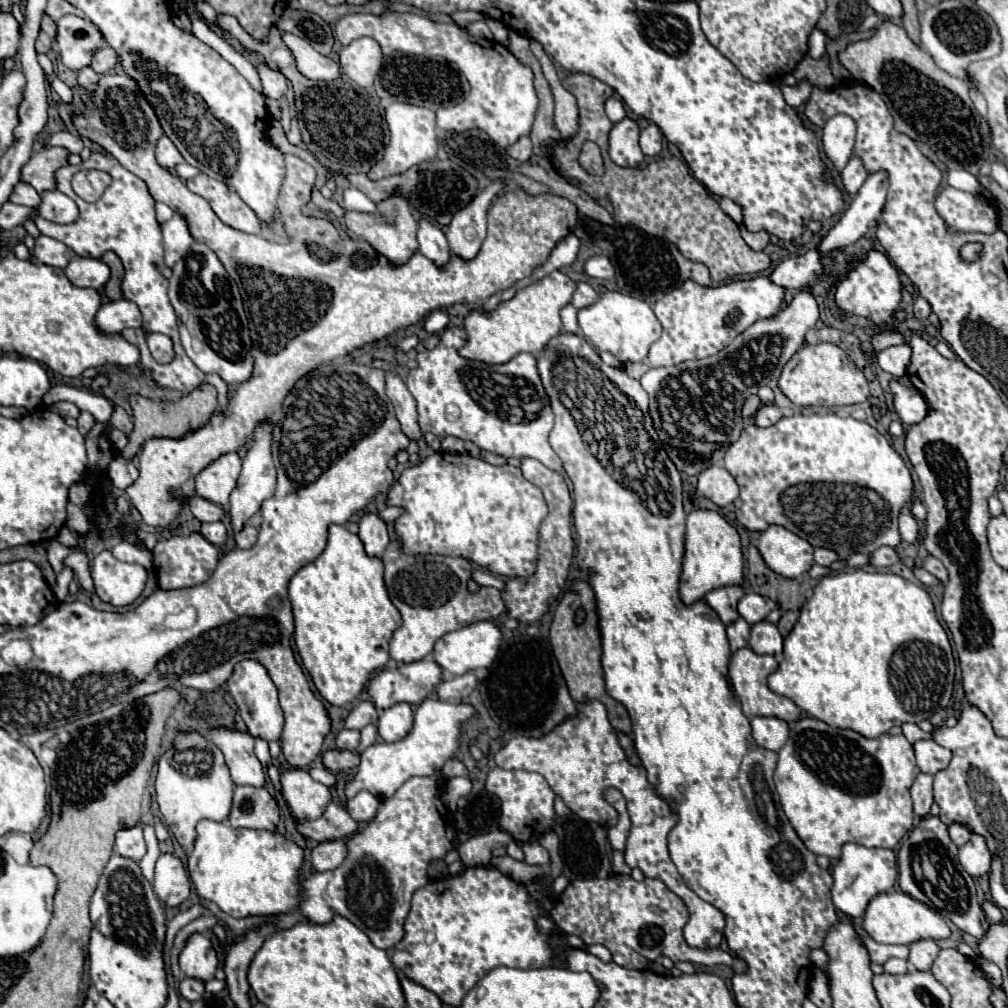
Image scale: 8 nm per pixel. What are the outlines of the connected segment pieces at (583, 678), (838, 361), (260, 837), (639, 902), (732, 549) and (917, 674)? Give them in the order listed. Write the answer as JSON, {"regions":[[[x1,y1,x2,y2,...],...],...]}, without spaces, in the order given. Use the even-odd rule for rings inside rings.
{"regions":[[[576,580,574,584,574,592,568,592,560,598,558,608,554,612,554,620,550,626,550,644,554,650,554,656,560,664,562,676,568,684,570,696,574,698,574,702,590,702,590,700,600,700,606,710,608,710,608,718,610,724,624,734,632,734,632,726,630,726,630,718,626,708,616,702,614,698,610,698,606,694,604,688,604,672,602,672,602,664,600,664,600,656,602,656,602,638,600,638,600,626,598,626,598,614,596,614,596,600,594,600,594,592,590,588,588,582,584,580],[578,608,586,610,586,620,584,624,574,624,574,612]],[[810,344,800,348,780,374,780,390,796,406,846,406,868,398,868,382,850,356,836,344]],[[214,820,198,824,196,846,188,856,188,872,196,892,234,918,278,916,296,910,302,902,298,884,302,864,304,850,282,834,234,828]],[[614,874,604,880,574,880,558,896,554,908,550,910,552,920,566,934,580,936,586,946,602,944,610,950,612,962,644,970,648,962,658,956,668,956,672,962,688,960,692,964,728,964,736,972,744,972,746,964,736,956,716,950,698,950,690,948,682,936,682,928,688,922,688,910,684,902,666,888,664,882,644,878,642,882,632,880,626,874]],[[694,510,686,518,684,564,680,576,680,598,686,606,702,600,710,590,722,586,742,586,744,582,744,556,738,532,714,510]],[[850,570,850,572,842,572,836,576,824,576,818,586,814,588,812,598,808,598,800,610,800,618,798,618,798,626,792,628,792,632,784,638,784,660,778,666,778,670,774,674,768,676,768,688,774,694,786,696,790,698,800,710,808,712,810,716,826,722,828,726,834,728,848,728,854,730,866,738,876,738,880,734,886,734,892,726,900,726,904,722,922,722,928,720,932,714,936,714,938,710,944,710,950,702,952,696,952,682,954,682,954,658,952,658,952,648,948,642,948,636,944,632,944,628,940,626,932,600,928,596,928,592,922,586,916,586,908,580,904,580,902,576,896,576,892,572,864,572,864,570]]]}

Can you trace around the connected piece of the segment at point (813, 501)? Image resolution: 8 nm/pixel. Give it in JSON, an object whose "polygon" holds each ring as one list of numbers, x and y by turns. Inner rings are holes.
{"polygon":[[834,412,828,414,812,414,812,416,802,416,802,414,794,414,790,418,780,418,774,426,770,428,758,428,758,426,746,426,742,430,742,436,728,448,726,456,724,456,724,468,734,476,734,480,740,486,740,496,734,500,736,506,736,520,746,526,748,530,756,530,762,532,766,526,778,524,784,526,788,530,794,530,794,534,798,534,800,538,806,538,814,548,822,546,822,548,830,548,834,550,840,558,846,558,854,552,862,552,862,554,872,554,874,550,878,550,880,546,892,546,896,548,900,544,900,534,898,534,898,514,902,510,902,506,906,502,912,500,914,494,914,484,912,484,912,476,910,470,906,468,902,456,890,446,890,442,870,424,866,422,858,422,852,416,848,418,840,418]]}

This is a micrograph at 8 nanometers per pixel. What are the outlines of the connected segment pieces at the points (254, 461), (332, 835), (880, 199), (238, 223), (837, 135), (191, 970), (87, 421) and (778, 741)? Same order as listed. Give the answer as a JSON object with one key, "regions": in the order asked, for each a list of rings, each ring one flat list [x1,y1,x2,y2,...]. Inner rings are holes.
{"regions":[[[260,422,254,428,252,434,252,444,242,460,242,472,238,478,238,486,232,490,230,494,230,526,234,532,242,530,242,526,260,512,260,506,266,498,270,498,274,494,274,486,276,486,276,470,274,470,274,462,272,462,272,454,270,454,270,444,272,444,272,422]],[[330,802,326,806,326,812,322,818,318,820,298,820,296,828,304,838,312,838,316,842,326,842,326,840,344,840,350,838,350,834,356,834,358,830,358,822,354,822,354,818,350,818,350,814]],[[878,170,866,178,854,202,838,220,838,224,828,232,828,236,818,244,820,254,828,254,836,248,844,248,854,244,858,238,866,234,872,220,876,222,882,214,886,202,889,180,884,170]],[[198,174,190,178,186,184,188,184,188,190,202,196,210,204,214,214,230,228,236,228,246,234,260,232,260,220,256,218,256,214,224,182,218,182,206,174]],[[836,114,826,122,822,142,826,156,834,162,838,170,842,170,850,160,854,150,854,138,856,138,856,124,850,116]],[[192,934,186,948,180,954,180,968,188,978,208,982,214,978,218,966,218,956,212,942,204,934]],[[82,412,80,414,80,418,78,418,78,430,80,430,82,436,86,436,92,430,94,424,96,424,96,420,94,420,94,416,90,412]],[[754,716,750,718,752,736,758,746,766,750,780,750,788,738,788,724,780,718,764,718]]]}

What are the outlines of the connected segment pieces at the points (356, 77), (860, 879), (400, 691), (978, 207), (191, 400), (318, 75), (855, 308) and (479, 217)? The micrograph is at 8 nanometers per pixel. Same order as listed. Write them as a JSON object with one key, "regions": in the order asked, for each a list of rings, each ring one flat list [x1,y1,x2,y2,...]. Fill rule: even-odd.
{"regions":[[[356,38,340,52,340,66,358,86,372,86,382,68,382,50,374,38]],[[844,844,840,860,834,864,832,876,834,876,832,900,834,900,836,910,848,918,860,918,866,912,866,906,874,896,890,892,894,888,894,882,898,878,896,854,892,850,884,850,884,848,866,848,860,844]],[[434,658,400,664,396,670,382,670,370,682,370,696,378,710,398,702,420,704,444,680,442,668]],[[944,186,936,196,936,212,952,234,982,232,992,234,998,230,998,208,994,200,974,196,952,186]],[[202,384,196,390,192,390,190,394,182,396,176,402,152,402,148,398,142,396,130,396,130,406,134,412,134,432,128,436,128,444,122,452,122,456,126,460,132,460,140,450,142,450,142,440,150,440,150,438,184,438,186,434,202,428,212,414,218,410,218,402,216,402,216,388,210,384]],[[282,34,286,46,292,50,298,70,310,78,310,80,320,80,320,82,332,82,342,78,340,66,336,60,332,60,330,56,318,54,306,40,294,36,294,34]],[[872,250,864,260,858,260,854,264,854,270,836,288,838,308,842,308,844,312,850,312,850,314,856,314,856,316,870,318,878,326,896,324,894,312,900,306,900,300,902,300,902,284,898,278,898,270,890,264,890,260,884,254,880,254,876,250]],[[492,182,484,192,480,192,470,202,470,206,466,206,454,214,454,218,448,226,446,238,448,238,450,250,456,258,462,258,468,262,478,254,478,250,486,238,488,206,490,206,492,198,502,191,503,186,503,182]]]}

